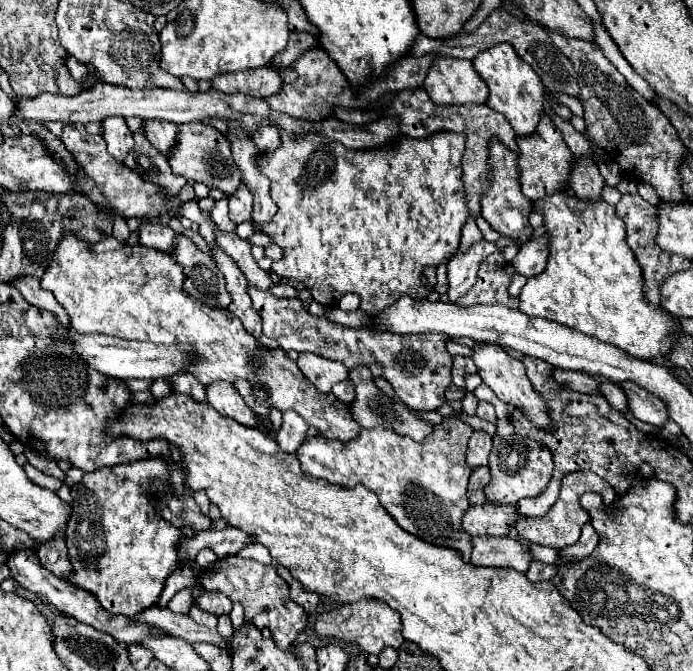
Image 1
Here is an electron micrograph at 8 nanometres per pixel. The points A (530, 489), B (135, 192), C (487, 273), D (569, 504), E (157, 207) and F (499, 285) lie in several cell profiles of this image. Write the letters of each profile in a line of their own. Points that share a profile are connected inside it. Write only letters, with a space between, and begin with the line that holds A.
A
B E
C F
D

